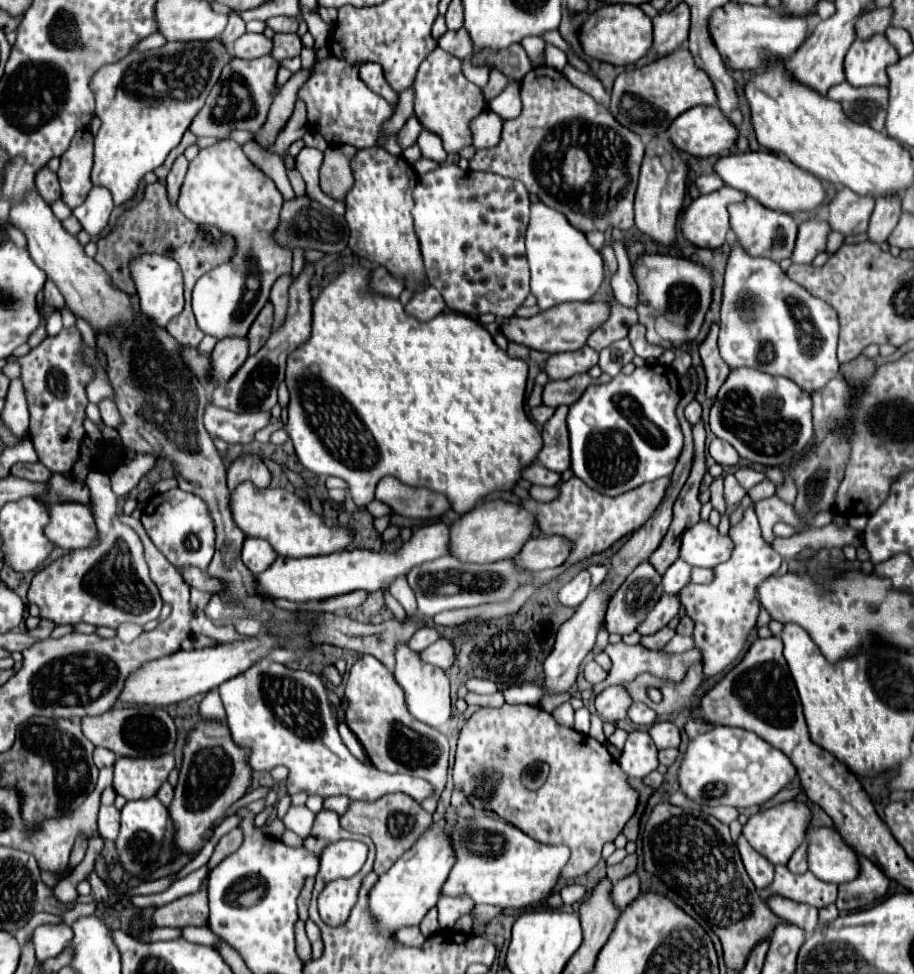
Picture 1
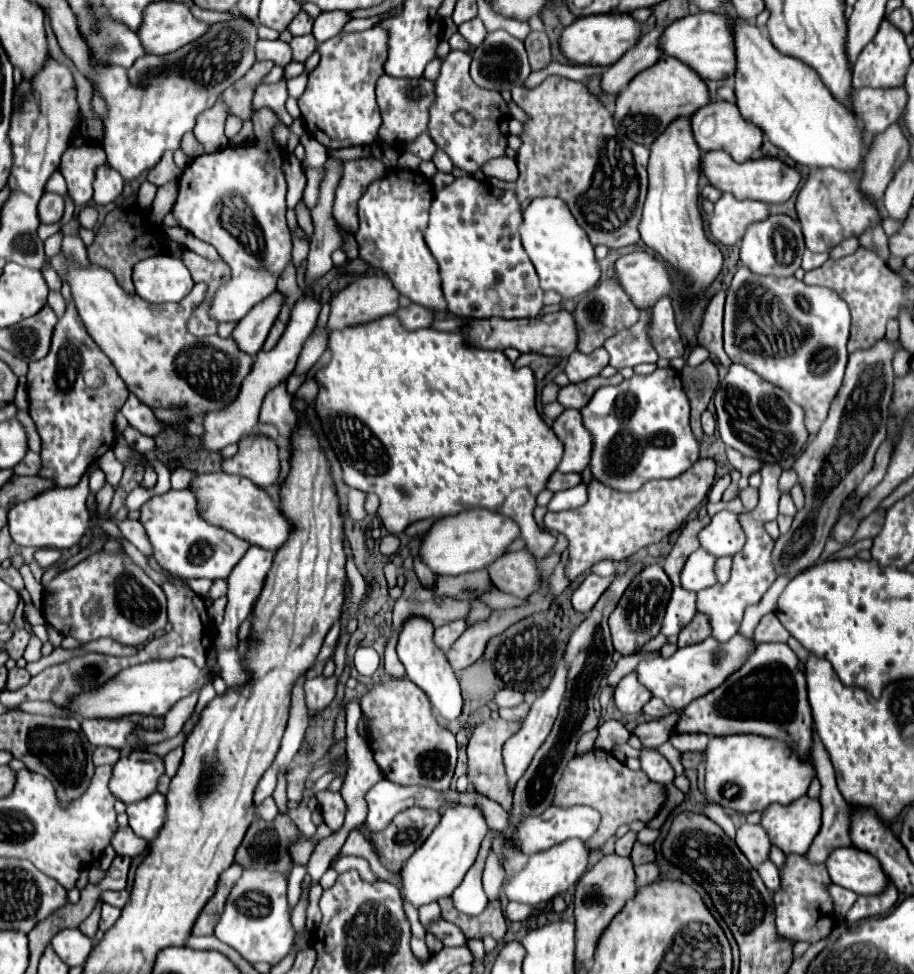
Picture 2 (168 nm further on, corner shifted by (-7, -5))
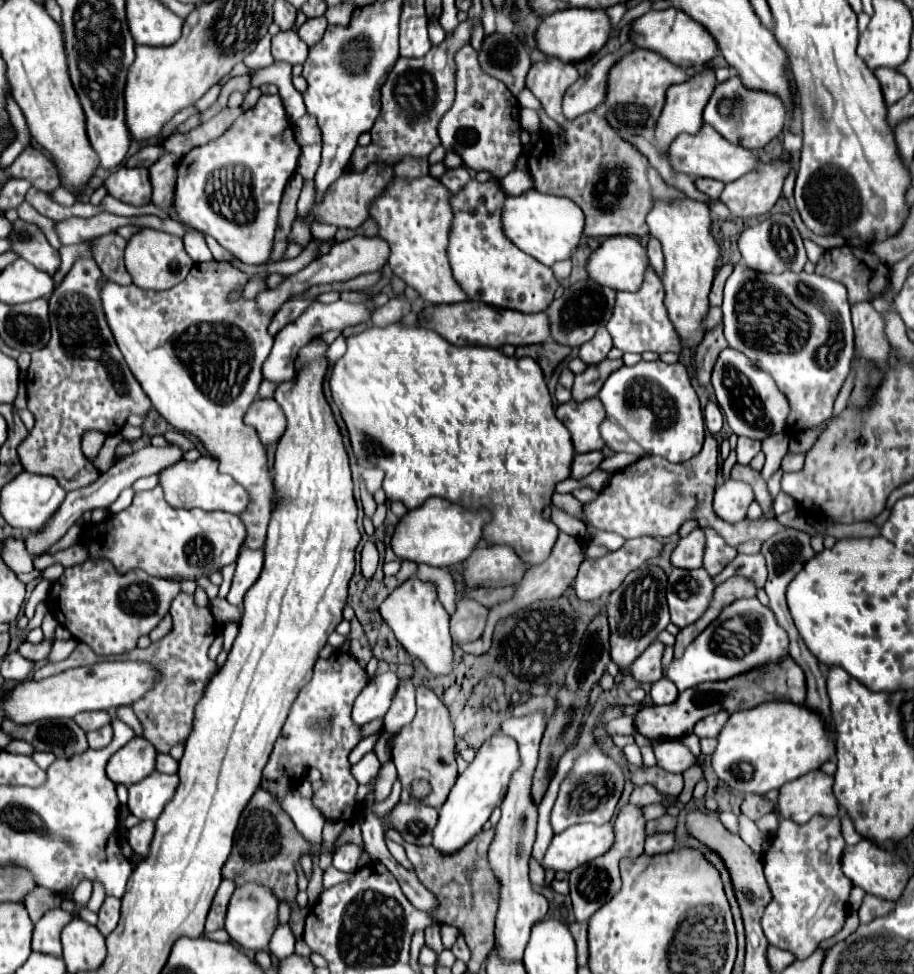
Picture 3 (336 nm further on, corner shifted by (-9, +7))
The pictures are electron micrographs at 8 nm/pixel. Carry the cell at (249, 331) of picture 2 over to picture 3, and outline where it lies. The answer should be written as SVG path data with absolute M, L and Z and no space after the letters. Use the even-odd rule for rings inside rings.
M354 236L350 240L344 240L344 242L336 242L332 246L332 250L326 254L326 256L320 256L318 260L310 262L304 270L288 276L280 286L276 288L266 288L262 290L258 296L256 296L256 302L258 306L266 312L266 314L272 314L276 312L292 294L300 294L304 290L308 290L310 286L314 284L330 284L330 282L342 282L342 280L350 280L350 278L356 278L360 274L366 274L366 272L376 272L376 270L382 270L382 266L388 262L388 242L386 240L380 240L380 236L374 236L374 238L368 238L368 236Z

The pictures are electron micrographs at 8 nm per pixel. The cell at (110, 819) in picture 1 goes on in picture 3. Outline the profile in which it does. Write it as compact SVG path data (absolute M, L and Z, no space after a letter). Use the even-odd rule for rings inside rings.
M144 820L140 822L138 826L130 828L130 846L142 854L142 856L148 856L148 848L150 848L150 842L152 842L152 836L154 836L154 822L152 820Z

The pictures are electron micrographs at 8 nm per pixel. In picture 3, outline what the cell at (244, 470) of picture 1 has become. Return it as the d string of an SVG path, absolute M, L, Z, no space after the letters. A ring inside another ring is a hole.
M256 398L248 408L244 422L256 428L262 444L278 442L280 434L286 428L286 416L274 398L264 398L264 400Z

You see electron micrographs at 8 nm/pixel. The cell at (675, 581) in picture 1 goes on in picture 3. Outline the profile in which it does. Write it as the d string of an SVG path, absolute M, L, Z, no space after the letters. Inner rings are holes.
M704 530L706 532L706 552L704 552L704 568L708 568L710 576L716 576L722 572L736 556L738 550L728 546L714 530Z

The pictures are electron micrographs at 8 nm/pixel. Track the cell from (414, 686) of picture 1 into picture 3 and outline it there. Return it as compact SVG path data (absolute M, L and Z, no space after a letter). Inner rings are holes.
M412 576L412 580L406 580L404 584L400 584L400 588L384 598L384 602L380 604L380 616L394 630L398 642L406 648L406 652L424 662L424 666L434 676L452 672L452 638L448 632L450 616L438 602L436 586L432 582L422 582Z

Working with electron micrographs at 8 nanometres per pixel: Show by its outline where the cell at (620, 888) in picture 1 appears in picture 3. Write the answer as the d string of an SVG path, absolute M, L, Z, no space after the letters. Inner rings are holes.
M664 832L664 834L652 834L646 838L646 852L648 854L662 854L674 848L674 834Z

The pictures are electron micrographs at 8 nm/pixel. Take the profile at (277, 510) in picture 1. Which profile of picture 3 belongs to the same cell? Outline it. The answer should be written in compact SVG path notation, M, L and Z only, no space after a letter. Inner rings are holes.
M200 456L196 462L178 460L158 472L158 484L162 486L164 498L174 508L200 508L200 510L222 510L230 514L242 514L248 506L246 490L232 480L228 474L218 472L218 462L212 456Z

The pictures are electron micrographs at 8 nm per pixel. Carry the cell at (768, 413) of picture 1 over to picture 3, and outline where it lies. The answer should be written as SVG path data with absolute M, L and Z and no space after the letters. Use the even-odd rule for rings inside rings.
M724 348L724 352L720 352L712 372L712 388L718 406L722 408L734 434L764 440L770 434L778 434L786 430L788 400L772 382L772 378L760 368L752 366L752 362L742 352L732 348Z

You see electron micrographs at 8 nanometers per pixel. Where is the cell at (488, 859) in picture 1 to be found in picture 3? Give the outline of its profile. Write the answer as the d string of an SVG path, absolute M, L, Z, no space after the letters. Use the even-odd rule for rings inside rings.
M610 822L602 826L578 824L566 828L564 832L552 838L552 844L542 860L542 868L552 868L556 872L558 870L572 872L574 868L608 852L612 844L614 844L614 826Z

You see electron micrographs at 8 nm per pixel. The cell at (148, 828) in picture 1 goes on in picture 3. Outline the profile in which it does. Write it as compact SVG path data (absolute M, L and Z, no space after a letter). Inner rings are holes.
M154 770L148 778L128 786L130 812L142 820L156 820L168 800L172 800L178 782L176 774L160 774Z

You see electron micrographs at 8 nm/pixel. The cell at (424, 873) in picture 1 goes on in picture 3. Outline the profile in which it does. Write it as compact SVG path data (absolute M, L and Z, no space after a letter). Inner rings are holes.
M504 734L490 736L480 746L470 766L458 776L448 800L440 808L440 818L434 828L434 846L444 854L454 854L458 848L462 848L484 826L484 822L488 822L492 810L502 804L508 790L508 780L512 778L516 768L520 768L516 740Z

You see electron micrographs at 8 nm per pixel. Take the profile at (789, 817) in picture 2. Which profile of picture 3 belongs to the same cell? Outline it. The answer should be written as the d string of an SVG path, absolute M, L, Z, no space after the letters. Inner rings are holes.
M822 770L808 772L808 776L784 784L776 804L780 816L790 818L796 824L806 824L814 814L838 816L840 806L832 794L832 784L834 776L824 774Z

